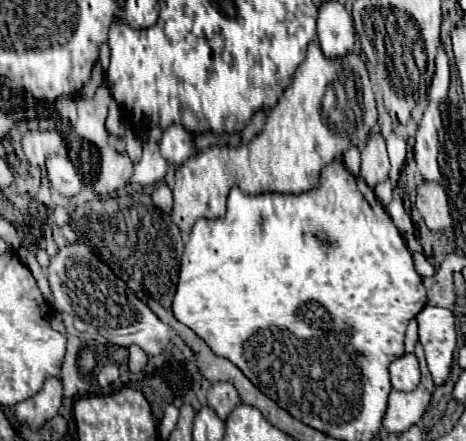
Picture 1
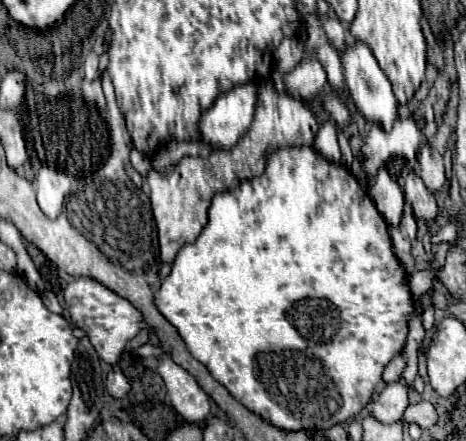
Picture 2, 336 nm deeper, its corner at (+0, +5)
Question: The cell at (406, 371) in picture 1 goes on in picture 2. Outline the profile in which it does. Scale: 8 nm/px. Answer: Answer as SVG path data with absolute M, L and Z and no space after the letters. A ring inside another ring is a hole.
M400 382L386 384L374 402L372 418L382 424L394 424L402 418L406 406L408 406L406 386Z

